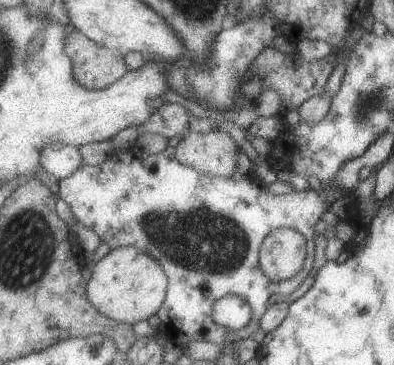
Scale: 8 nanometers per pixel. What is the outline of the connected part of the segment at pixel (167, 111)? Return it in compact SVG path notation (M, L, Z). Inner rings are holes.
M164 103L152 119L142 126L142 132L164 135L164 137L185 138L190 132L190 119L194 117L180 103Z

